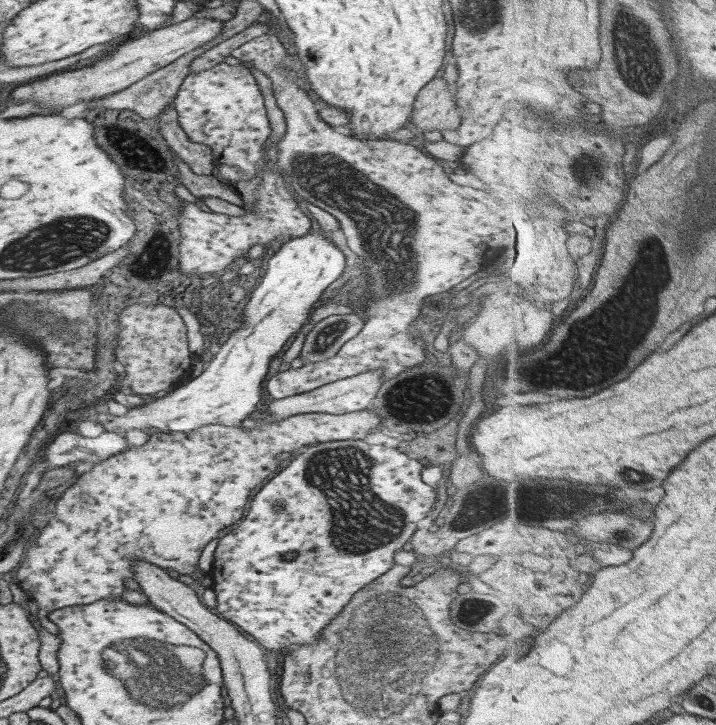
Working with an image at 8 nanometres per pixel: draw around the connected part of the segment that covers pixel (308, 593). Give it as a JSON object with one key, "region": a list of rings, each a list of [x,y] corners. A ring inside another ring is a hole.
{"region":[[[361,439],[323,442],[309,445],[305,452],[294,454],[289,464],[269,479],[267,484],[264,484],[256,495],[251,497],[245,518],[237,521],[229,533],[219,539],[212,555],[213,562],[207,579],[209,587],[216,594],[215,612],[219,612],[221,619],[232,623],[239,630],[247,632],[249,638],[255,639],[265,654],[275,652],[278,654],[277,658],[280,658],[285,652],[291,651],[291,648],[297,645],[315,643],[320,632],[332,618],[336,617],[336,614],[349,602],[355,592],[361,590],[363,585],[369,585],[371,581],[377,580],[392,567],[393,554],[401,550],[401,546],[410,540],[410,536],[417,528],[417,522],[429,516],[433,500],[436,498],[433,487],[420,479],[421,467],[423,466],[417,459],[409,459],[405,453],[397,451],[394,442],[387,445],[377,443],[375,446],[366,444]],[[275,503],[281,503],[279,512],[273,512],[273,508],[271,508]]]}

